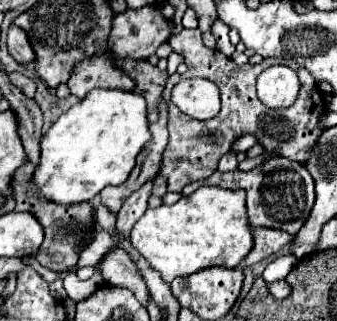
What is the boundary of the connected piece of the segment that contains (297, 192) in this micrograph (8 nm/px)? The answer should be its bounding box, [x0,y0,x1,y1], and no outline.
[183,158,315,234]

